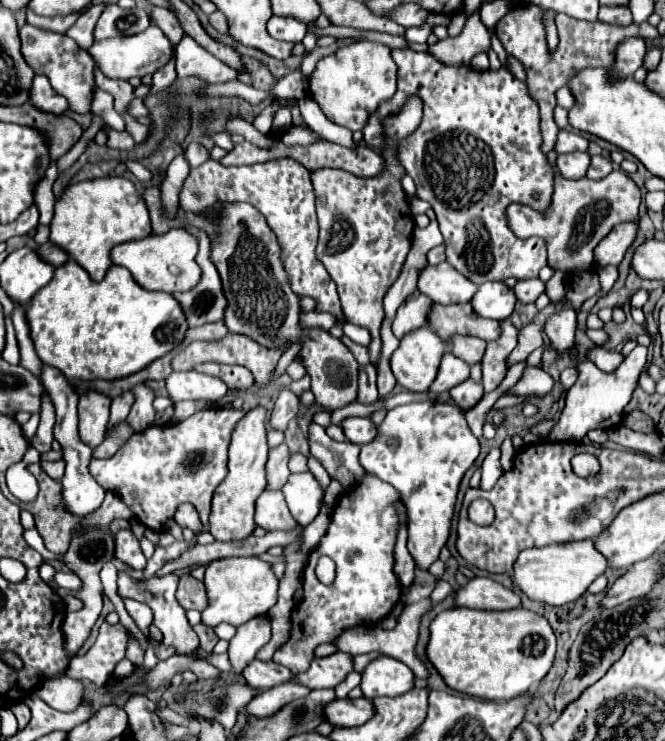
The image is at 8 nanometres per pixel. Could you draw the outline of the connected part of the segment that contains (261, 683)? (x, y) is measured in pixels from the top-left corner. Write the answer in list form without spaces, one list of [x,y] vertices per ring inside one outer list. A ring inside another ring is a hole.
[[[252,661],[246,669],[244,669],[244,679],[252,689],[258,691],[266,691],[272,689],[276,685],[288,683],[292,679],[290,669],[286,669],[284,665],[278,665],[274,661]]]

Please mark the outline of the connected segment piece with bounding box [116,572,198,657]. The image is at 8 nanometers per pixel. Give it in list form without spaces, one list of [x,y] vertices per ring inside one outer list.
[[[125,572],[118,573],[116,593],[126,599],[132,597],[136,601],[144,601],[150,605],[152,613],[154,613],[154,625],[162,631],[164,635],[164,645],[170,645],[176,649],[176,655],[188,655],[194,657],[196,649],[198,649],[198,635],[192,631],[188,619],[186,619],[186,611],[178,605],[176,601],[176,585],[178,585],[178,577],[176,575],[166,575],[166,577],[152,577],[151,579],[141,582],[131,578]]]

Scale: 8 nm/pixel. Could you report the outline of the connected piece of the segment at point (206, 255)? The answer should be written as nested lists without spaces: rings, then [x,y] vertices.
[[[188,229],[188,231],[196,233],[200,241],[200,251],[198,251],[196,261],[202,267],[202,281],[186,293],[174,293],[174,297],[178,297],[186,313],[186,319],[190,321],[190,327],[198,327],[204,323],[220,321],[224,307],[226,307],[226,299],[222,293],[218,271],[214,263],[210,261],[210,241],[198,229]]]

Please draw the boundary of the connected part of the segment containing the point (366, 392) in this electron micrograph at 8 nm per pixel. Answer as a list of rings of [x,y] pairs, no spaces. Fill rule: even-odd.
[[[372,363],[358,367],[358,401],[374,403],[378,399],[376,391],[376,369]]]

